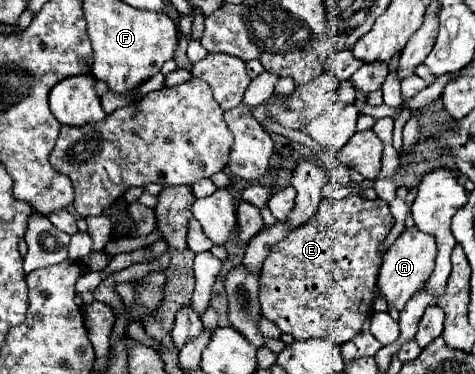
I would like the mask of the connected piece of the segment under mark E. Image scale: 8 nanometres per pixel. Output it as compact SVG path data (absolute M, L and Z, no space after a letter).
M359 195L335 201L323 198L315 217L279 241L265 259L259 287L263 315L283 333L289 333L299 341L325 337L343 345L343 341L355 337L361 331L365 317L373 311L373 287L381 267L379 247L391 231L391 221L393 217L389 213L389 205L383 199L365 201Z

